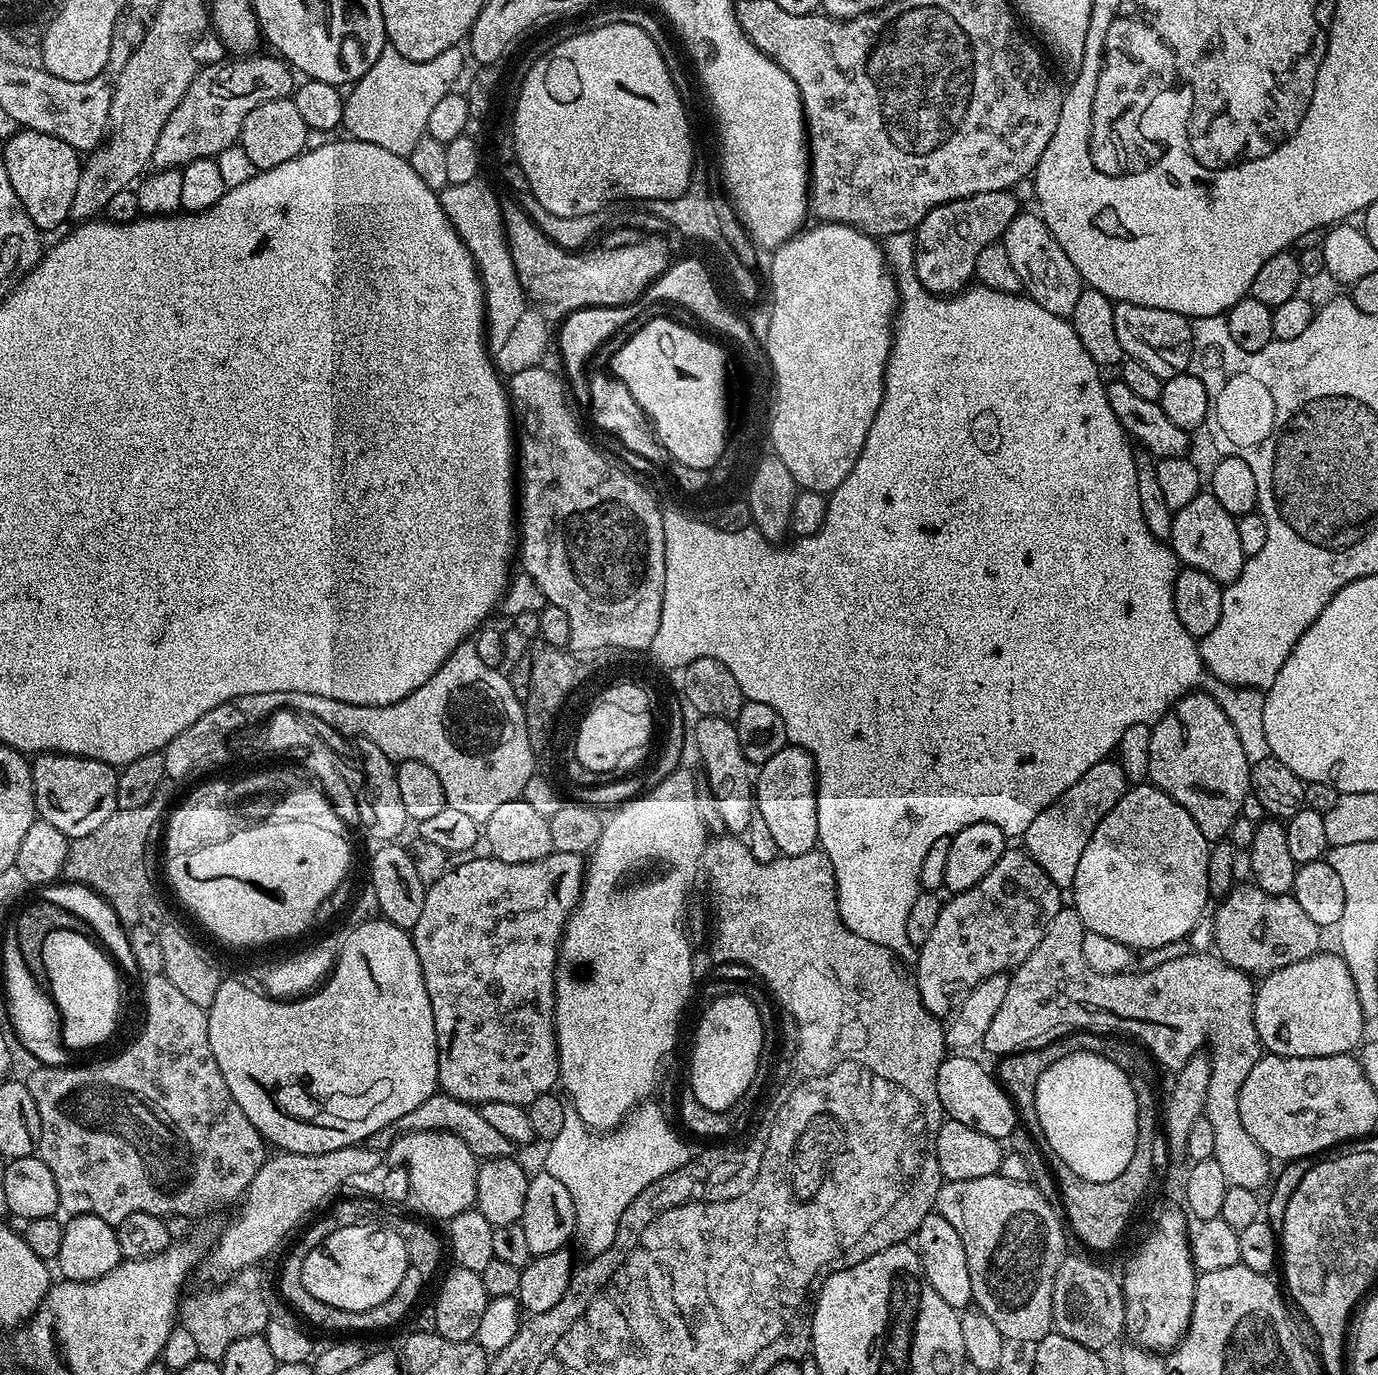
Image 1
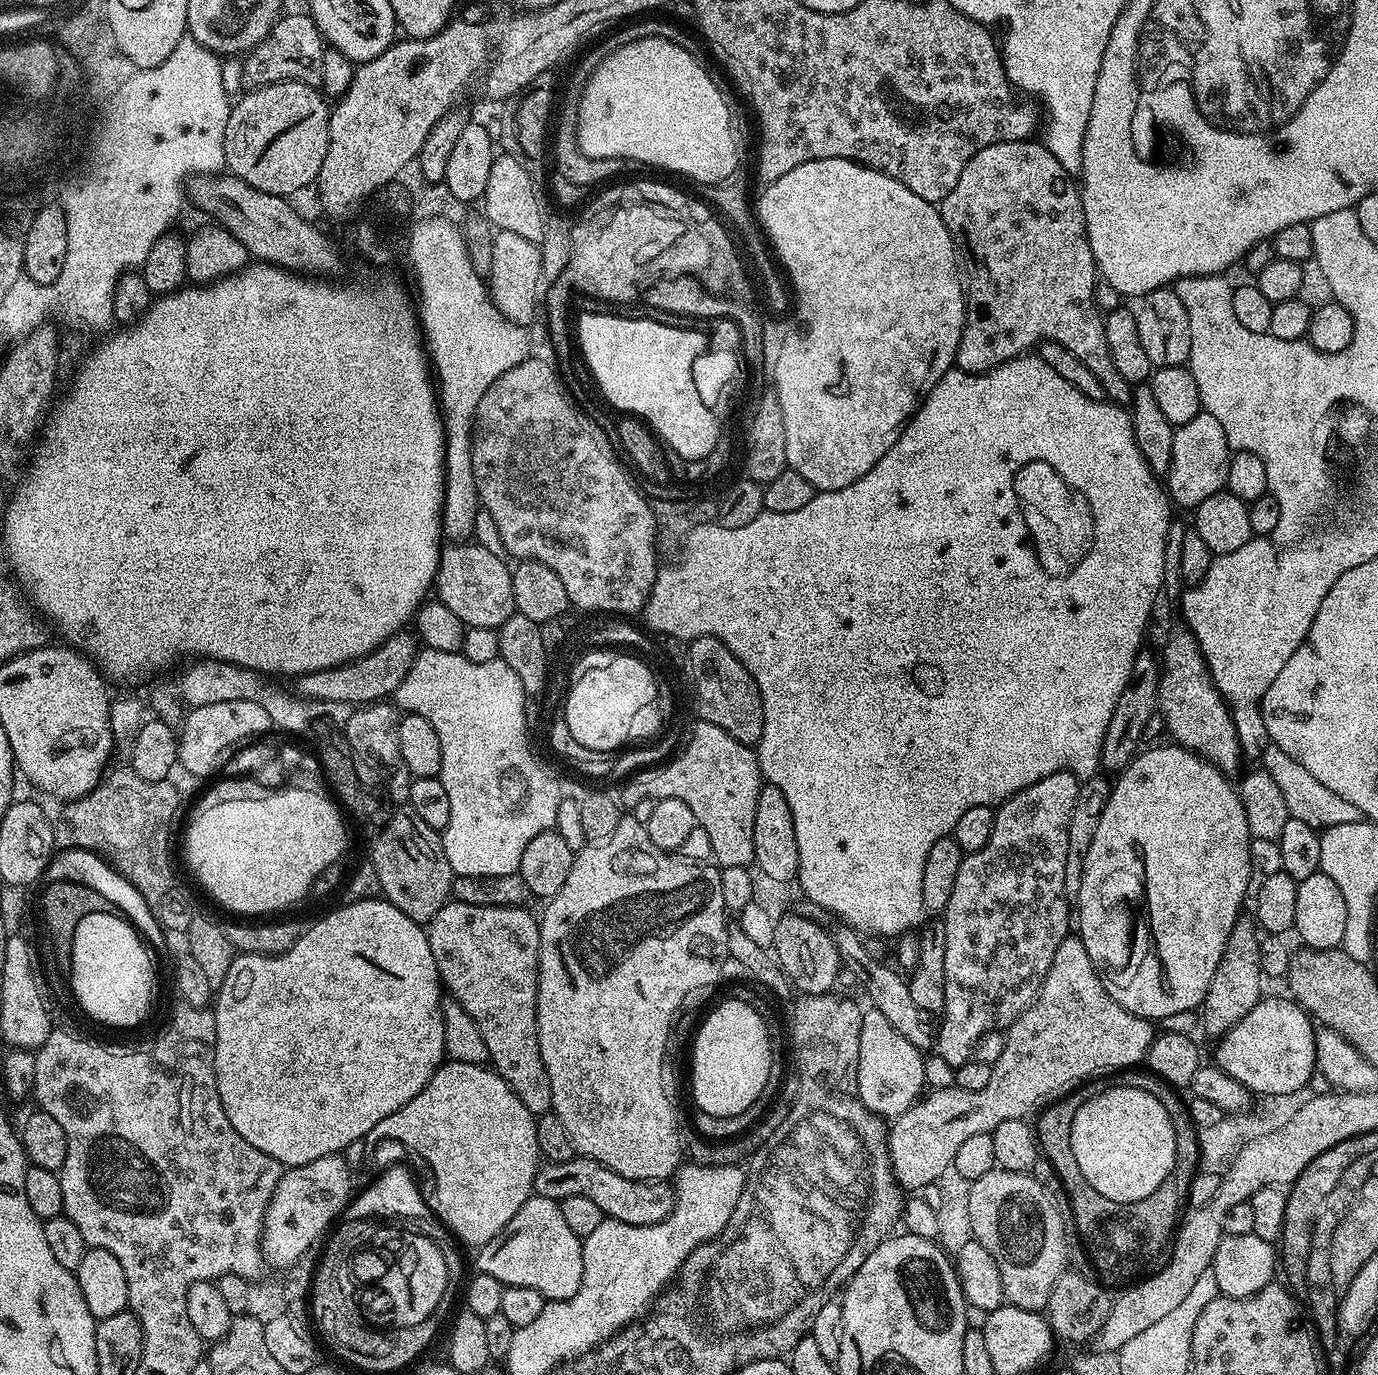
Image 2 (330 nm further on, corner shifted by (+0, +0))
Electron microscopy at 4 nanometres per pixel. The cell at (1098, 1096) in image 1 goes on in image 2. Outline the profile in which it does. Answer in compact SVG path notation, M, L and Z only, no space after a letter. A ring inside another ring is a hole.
M1111 1086L1105 1092L1097 1091L1088 1101L1081 1104L1074 1114L1070 1126L1070 1138L1067 1143L1074 1150L1074 1162L1082 1169L1082 1178L1102 1194L1102 1198L1110 1198L1110 1202L1138 1202L1142 1198L1150 1198L1166 1178L1173 1175L1176 1162L1176 1135L1170 1122L1170 1114L1166 1114L1166 1106L1152 1092L1141 1088Z

